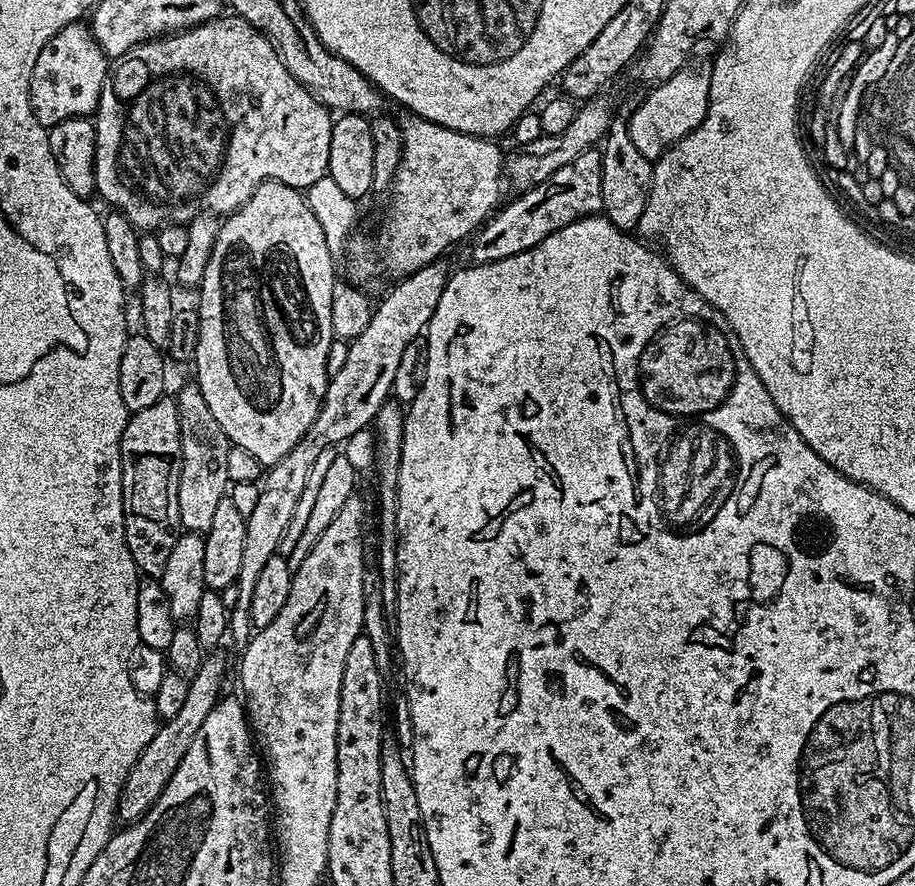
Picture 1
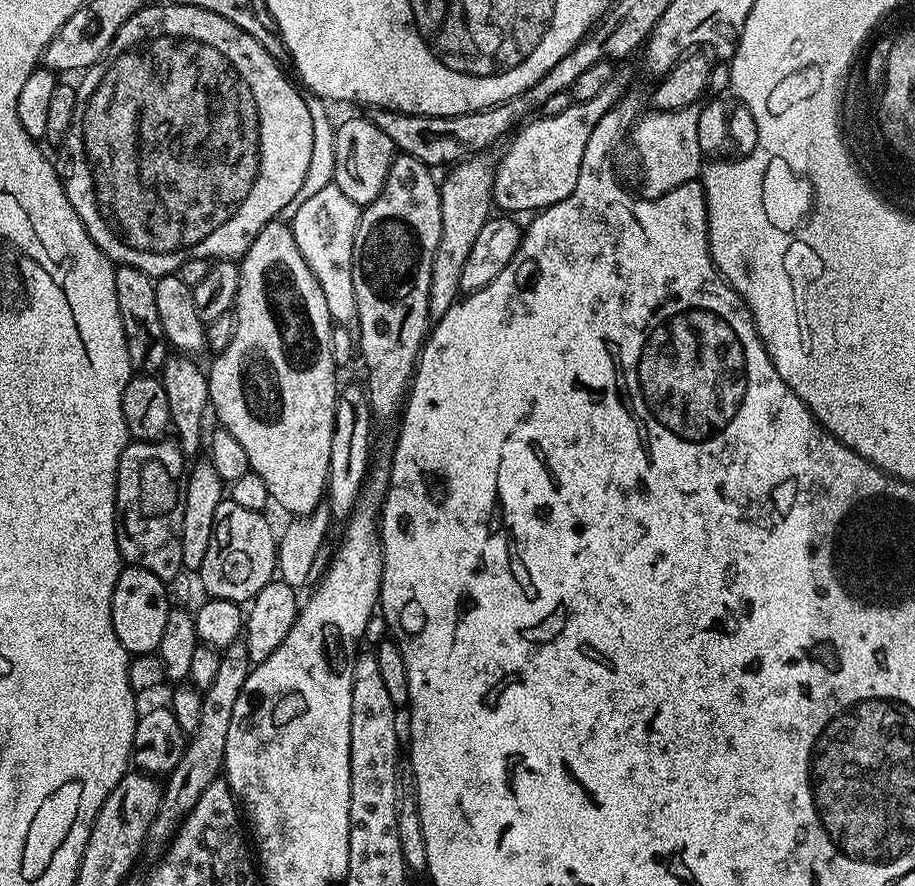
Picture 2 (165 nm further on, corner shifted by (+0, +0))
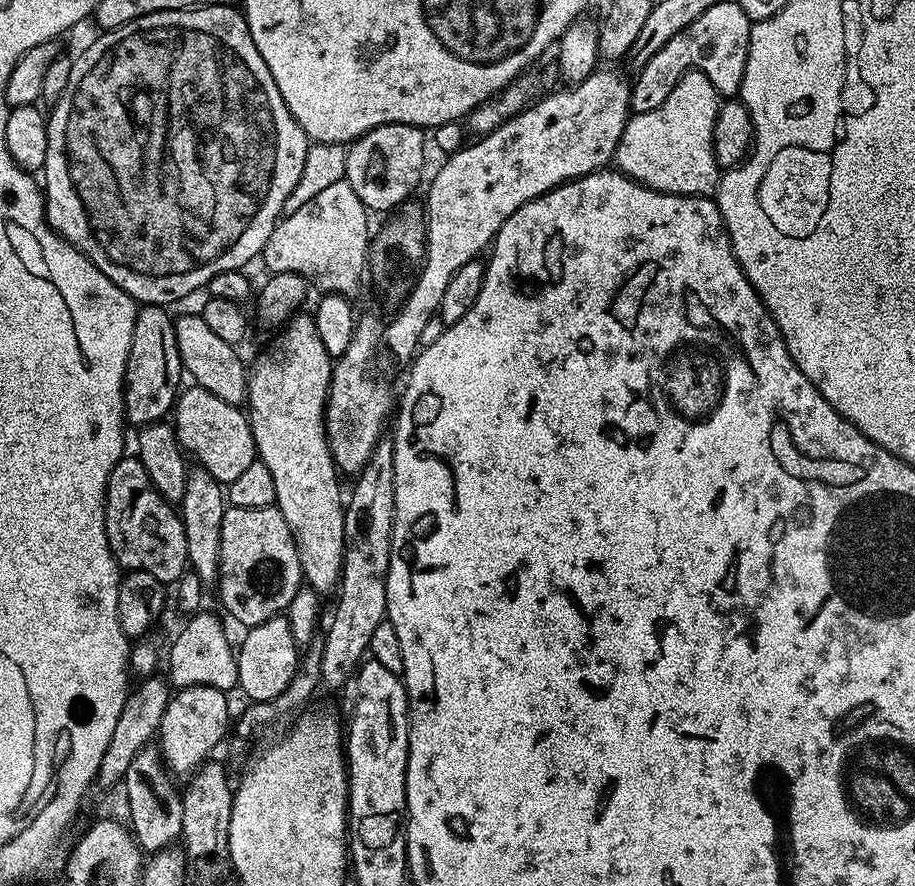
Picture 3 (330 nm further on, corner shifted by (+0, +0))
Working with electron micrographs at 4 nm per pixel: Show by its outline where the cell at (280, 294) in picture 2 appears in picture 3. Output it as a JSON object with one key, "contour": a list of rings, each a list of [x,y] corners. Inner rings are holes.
{"contour":[[[296,314],[292,316],[290,320],[287,321],[286,327],[281,331],[280,337],[276,340],[276,345],[273,346],[269,352],[264,352],[260,357],[256,360],[256,365],[251,365],[249,374],[248,374],[248,390],[246,393],[246,415],[248,417],[248,424],[252,428],[252,433],[254,434],[254,442],[256,443],[256,455],[260,461],[262,461],[267,468],[270,469],[270,475],[274,478],[274,494],[276,495],[275,507],[279,508],[280,513],[282,514],[282,518],[286,518],[286,526],[290,526],[290,534],[294,538],[294,546],[298,550],[298,562],[300,563],[300,574],[303,580],[303,583],[307,585],[307,587],[313,588],[318,594],[325,594],[324,592],[332,592],[335,593],[337,591],[340,575],[342,574],[342,566],[344,565],[344,506],[345,501],[342,499],[342,492],[340,496],[340,480],[341,477],[338,475],[338,469],[336,463],[332,461],[332,452],[328,448],[328,435],[324,433],[324,406],[328,399],[328,387],[332,385],[332,370],[334,367],[333,357],[328,356],[326,354],[326,346],[322,346],[322,338],[318,338],[318,330],[316,329],[316,321],[313,319],[311,315],[302,316],[303,314]]]}

